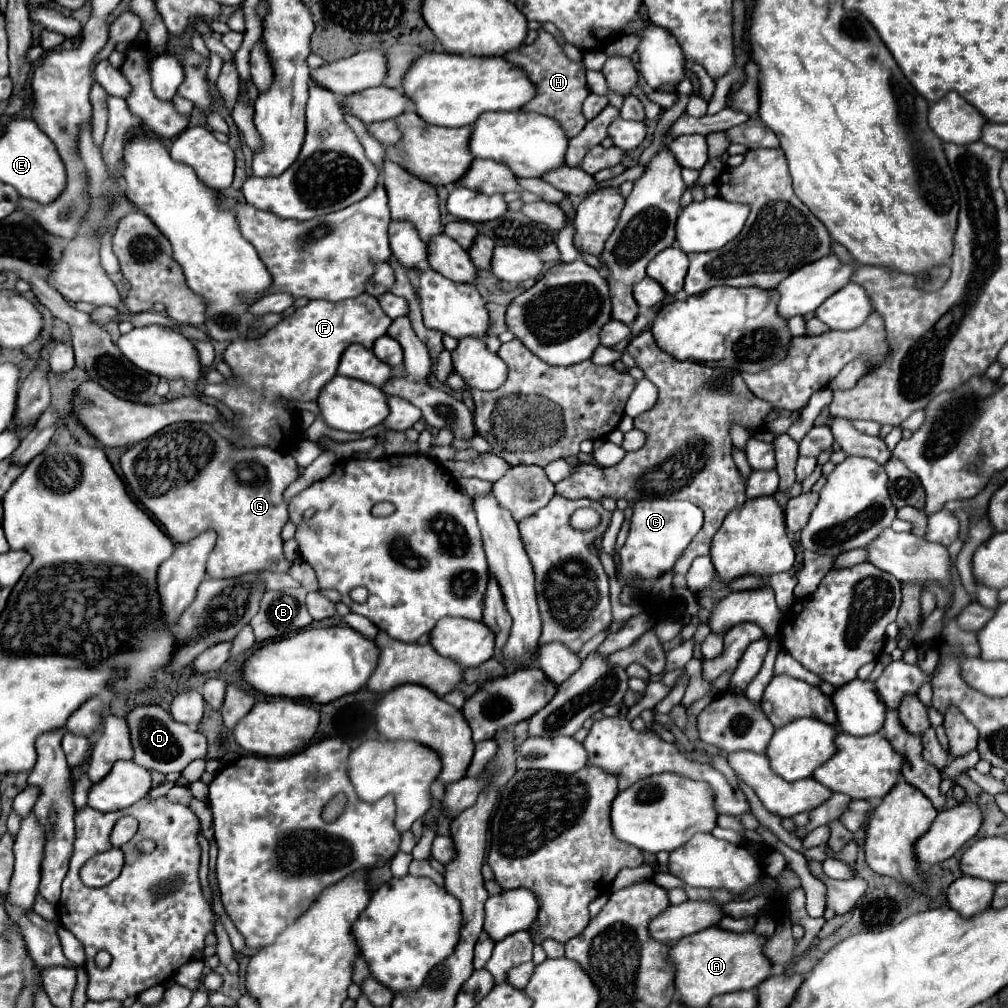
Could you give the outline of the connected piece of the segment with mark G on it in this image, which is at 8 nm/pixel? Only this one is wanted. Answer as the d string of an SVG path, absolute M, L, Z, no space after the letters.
M175 423L127 449L121 455L121 469L133 495L145 503L177 543L185 543L207 529L217 531L217 545L207 559L209 577L239 577L251 571L285 573L289 569L291 563L283 557L281 529L289 521L283 491L299 479L299 469L295 469L291 455L269 447L235 447L209 423Z

